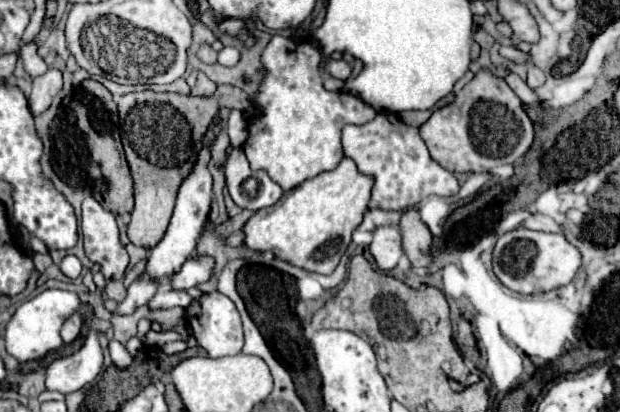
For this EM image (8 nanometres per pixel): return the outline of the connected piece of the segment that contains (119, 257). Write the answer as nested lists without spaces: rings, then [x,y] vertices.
[[[87,194],[83,200],[81,228],[87,258],[101,266],[101,272],[107,280],[123,278],[123,272],[129,264],[129,254],[119,240],[115,216],[105,210],[91,194]]]

